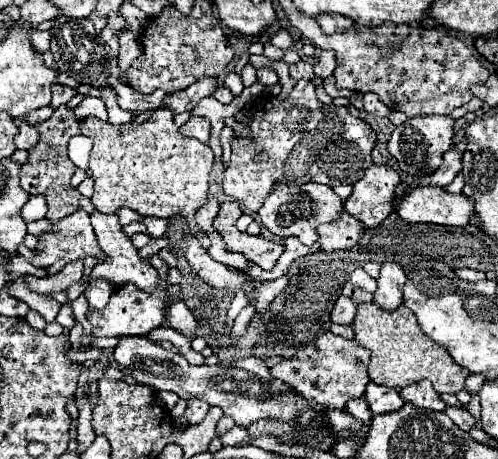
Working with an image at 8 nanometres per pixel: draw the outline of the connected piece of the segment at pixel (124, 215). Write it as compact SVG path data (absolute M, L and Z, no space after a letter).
M119 209L119 211L117 211L117 217L119 217L119 223L121 223L123 227L129 225L129 223L133 223L133 221L143 221L143 215L135 213L133 209Z

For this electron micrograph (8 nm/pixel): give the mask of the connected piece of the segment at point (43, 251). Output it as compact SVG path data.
M77 209L75 213L53 223L51 229L39 237L35 251L37 255L31 265L39 269L51 267L57 259L65 259L67 263L83 261L85 257L95 257L97 263L105 261L103 251L95 241L89 215L83 209Z

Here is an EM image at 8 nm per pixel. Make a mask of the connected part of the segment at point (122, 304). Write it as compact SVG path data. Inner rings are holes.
M127 283L119 289L109 299L109 305L103 311L91 313L87 319L93 325L91 337L127 337L127 335L147 335L155 327L159 327L165 321L167 305L171 305L171 293L143 293L135 285Z

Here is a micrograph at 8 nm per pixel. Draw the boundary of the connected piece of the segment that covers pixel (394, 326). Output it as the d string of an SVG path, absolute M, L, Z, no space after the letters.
M359 303L353 329L355 341L371 351L369 377L373 383L399 391L419 379L429 379L437 393L455 395L463 389L469 371L457 365L447 349L437 345L423 333L423 329L419 329L415 315L405 305L399 305L399 309L395 311L385 311L375 303Z

